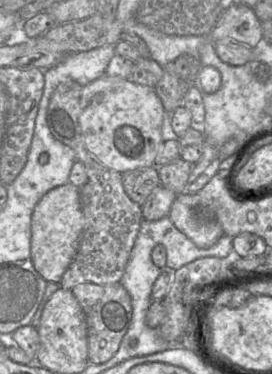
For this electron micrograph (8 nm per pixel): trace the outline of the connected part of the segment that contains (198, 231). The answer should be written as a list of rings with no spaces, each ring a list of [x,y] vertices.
[[[195,194],[177,195],[170,208],[169,218],[199,248],[209,248],[224,235],[215,219],[206,219],[198,214],[198,197]]]

